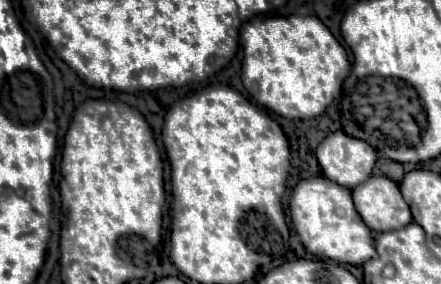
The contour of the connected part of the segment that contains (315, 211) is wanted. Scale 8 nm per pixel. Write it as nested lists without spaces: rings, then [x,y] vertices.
[[[324,176],[302,180],[290,196],[290,218],[308,252],[318,258],[328,258],[338,264],[360,266],[370,258],[376,258],[374,240],[370,228],[356,214],[350,190],[328,182]]]

